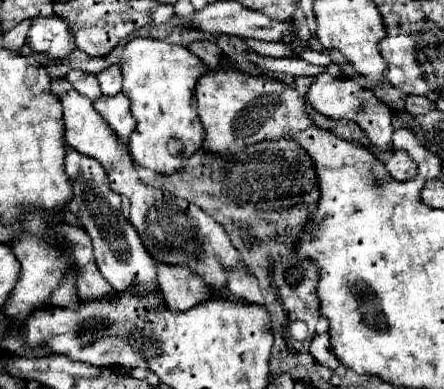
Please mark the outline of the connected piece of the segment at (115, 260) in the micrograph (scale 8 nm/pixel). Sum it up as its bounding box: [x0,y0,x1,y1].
[64,145,160,291]

